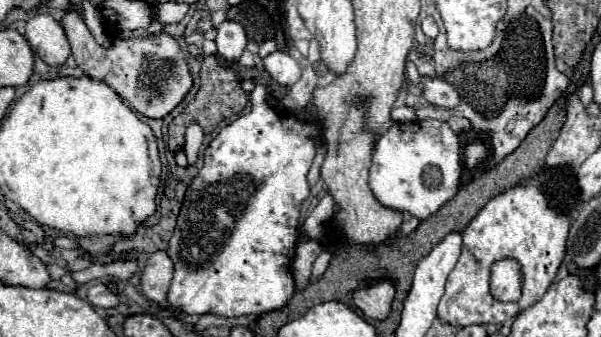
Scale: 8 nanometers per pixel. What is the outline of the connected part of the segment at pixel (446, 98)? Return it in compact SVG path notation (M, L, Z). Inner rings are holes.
M424 79L422 95L428 103L438 105L438 107L456 107L460 103L456 89L442 79Z

